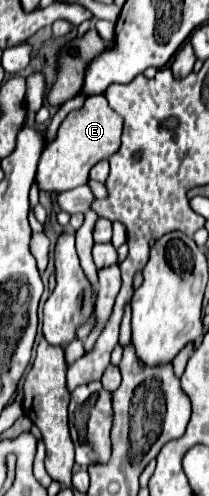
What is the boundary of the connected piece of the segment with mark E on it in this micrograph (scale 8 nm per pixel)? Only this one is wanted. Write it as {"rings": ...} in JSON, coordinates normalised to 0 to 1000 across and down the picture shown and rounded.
{"rings":[[[426,194],[397,218],[321,230],[301,250],[282,254],[263,286],[244,286],[187,323],[177,367],[196,383],[225,387],[311,387],[349,383],[388,371],[416,371],[426,343],[474,323],[522,323],[531,306],[569,302],[569,274],[589,270],[589,238],[560,234],[541,218],[522,218],[502,194]]]}

